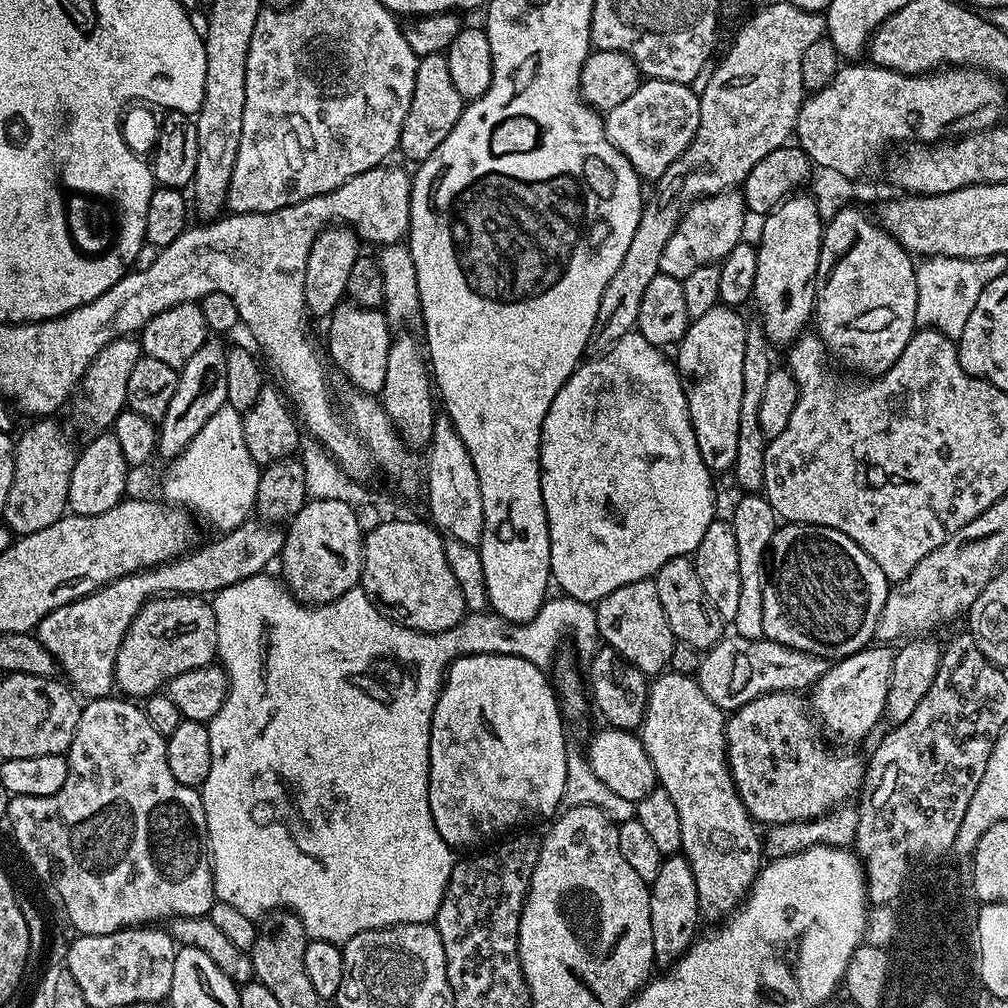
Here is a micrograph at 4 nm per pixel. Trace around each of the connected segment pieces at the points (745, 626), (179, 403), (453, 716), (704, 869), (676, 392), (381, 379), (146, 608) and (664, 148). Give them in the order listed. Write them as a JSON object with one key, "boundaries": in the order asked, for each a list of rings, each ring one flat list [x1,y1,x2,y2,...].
{"boundaries":[[[744,494,737,502,736,509,730,515,734,526,734,538,738,541,738,574,742,578,742,590,738,601,738,610,730,624,735,635,751,640,765,639,762,622,762,602,766,583,766,557,772,547,772,539,778,527,776,511,762,494]],[[219,339,205,340,200,349,190,357,190,362,186,362,186,366,179,369,174,398,170,398,170,406,166,406,166,414,158,421,155,455,164,459,164,462,175,461,177,456,181,456,186,450,186,446,190,446,190,442,194,440,194,434,198,434,198,430,202,430,202,426,206,426,206,422,210,422,210,418,214,418,214,414,218,414,218,410,227,405,226,358,224,357,226,348,216,340]],[[473,654,471,656,460,656,453,660,448,665,448,671,444,678,444,686,440,690,440,697,434,706,434,714,432,715,432,725,430,726,430,770,428,771,428,793,430,794,430,814,434,818,434,826,438,826,438,834,442,834,442,838,449,844,453,850,460,850,460,848,472,848,468,850,476,850,479,844,488,844,495,836,507,837,509,834,515,833,517,830,524,830,527,824,532,824,535,820,544,820,548,822,557,815,558,809,561,807,560,799,563,794,563,786,566,785,567,772,567,750,570,747,569,741,564,741,564,727,566,721,561,715,561,707,557,699,556,691,553,688,553,681,546,675,545,669,538,667,534,662,526,662,526,658,521,656,514,656,511,654]],[[665,670,648,685,648,706,644,714,644,722,638,729,638,735,644,744,646,754,656,771,659,787,664,788,666,794,670,794,670,798,674,798,674,807,678,809,678,819,682,822,682,855,690,862,690,870,694,870,694,886,698,886,700,911,707,919,709,916,712,920,717,919,716,921,735,912,743,904,744,897,752,889,752,884,756,881,756,874,762,867,761,833,756,833,758,831,757,825,754,823,751,814,746,810,746,806,734,786,732,775,728,769,728,750,726,748,726,738,724,737,725,723,725,713,718,706,714,706,714,702,710,702,710,698,706,698,706,694,700,688,699,679,692,676,683,676,671,670]],[[639,330,622,334,622,338,614,342,614,346,585,359,564,383,562,390,554,394,554,402,550,402,550,410,546,410,546,418,540,431,540,485,550,534,551,579,565,596,573,596,574,599,585,602,598,602,606,598,606,594,614,594,618,586,653,579,656,572,662,570,666,562,670,562,670,558,691,557,698,542,702,542,704,528,710,526,710,522,717,515,716,492,712,489,714,476,709,472,706,462,702,462,700,447,690,431,686,394,680,391,681,375,675,363,669,357,667,360,660,352,663,351,657,345,642,338]],[[344,302,332,313,327,324,327,359,336,363,337,370,356,387,357,393,379,394,386,382,386,354,390,354,393,338,388,317,375,308,360,308,357,304]],[[157,596,140,607,134,622,130,622,130,630,126,630,126,638,122,638,114,684,119,691,120,688,124,691,121,693,125,697,147,698,159,693,170,678,178,678,178,674,186,674,186,670,204,668,216,659,216,619,211,603,202,596]],[[645,79,638,90,634,90,625,102,609,111,604,118,604,130,609,142,630,162,641,179,654,182,665,173,682,153,689,148,701,124,701,104,698,94,692,92,689,84,666,82,664,79]]]}

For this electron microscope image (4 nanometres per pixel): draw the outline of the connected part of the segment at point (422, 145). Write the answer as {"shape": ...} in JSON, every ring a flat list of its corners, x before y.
{"shape":[[435,52,429,56,419,57,414,74,414,94,410,98,410,110,406,114,406,122,402,126,399,151,413,162,430,158,442,142,446,142,446,134,454,130,458,118,464,112,464,101,450,79,450,66,444,52]]}

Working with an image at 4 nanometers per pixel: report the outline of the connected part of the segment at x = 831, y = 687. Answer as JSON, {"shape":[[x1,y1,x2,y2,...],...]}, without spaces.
{"shape":[[869,646,861,648,854,654,837,659,811,689,810,704,823,731,829,737,840,736,841,742,844,743,841,745,855,745,866,737,876,722,885,719,884,707,890,686,894,655,893,649,888,648,891,647]]}

